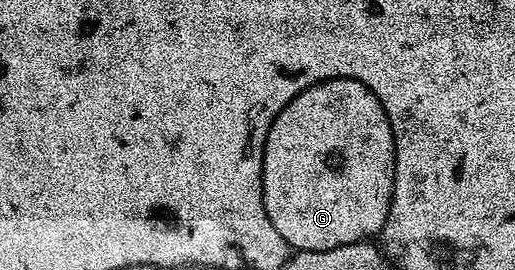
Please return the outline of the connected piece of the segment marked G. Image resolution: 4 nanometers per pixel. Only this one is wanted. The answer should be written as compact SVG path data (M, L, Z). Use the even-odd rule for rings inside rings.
M332 78L319 82L309 89L293 97L275 116L271 128L267 132L267 140L263 148L263 204L267 208L267 216L271 224L275 224L275 232L283 236L283 240L294 251L327 252L331 248L343 248L343 244L368 242L376 239L385 226L385 221L393 199L395 184L395 140L391 132L391 124L387 120L387 112L379 102L378 97L366 85L360 84L354 78ZM333 157L337 157L338 166L333 166Z

